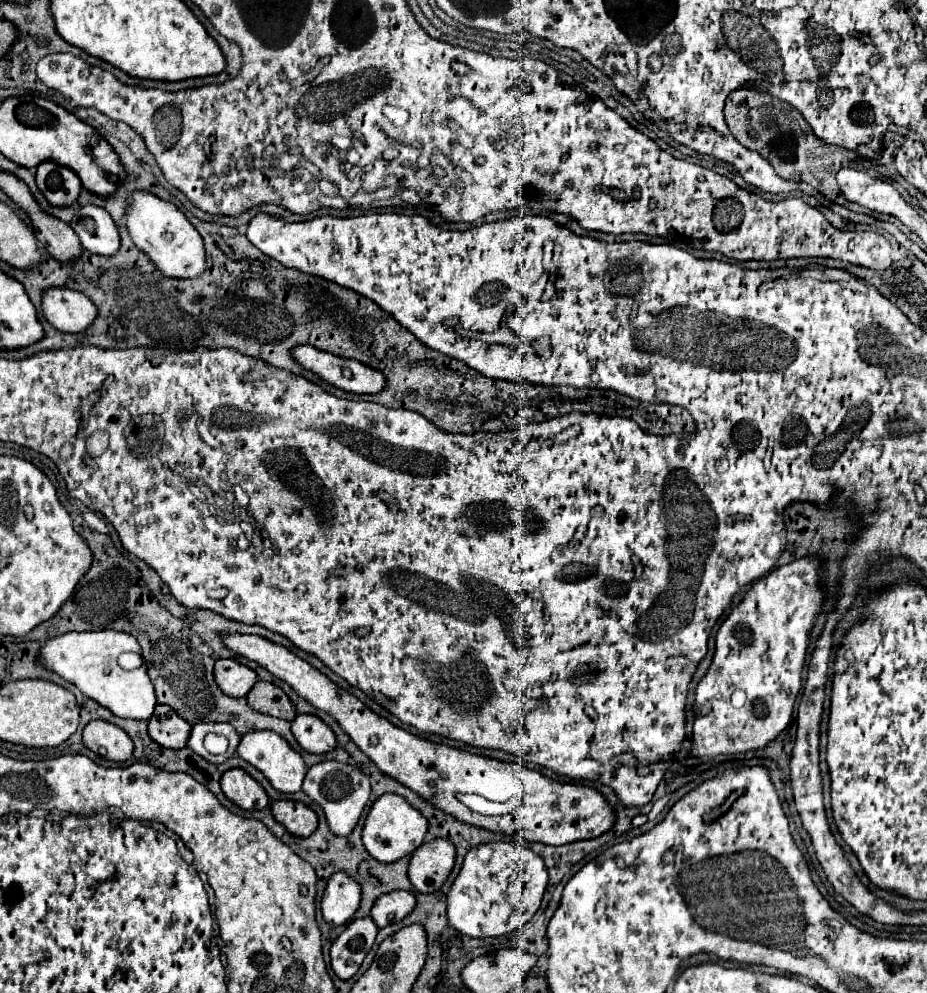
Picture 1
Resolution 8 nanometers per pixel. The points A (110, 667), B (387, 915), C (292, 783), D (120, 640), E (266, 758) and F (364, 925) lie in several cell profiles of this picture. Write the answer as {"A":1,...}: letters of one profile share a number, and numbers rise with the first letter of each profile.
{"A":1,"B":2,"C":3,"D":1,"E":3,"F":4}

